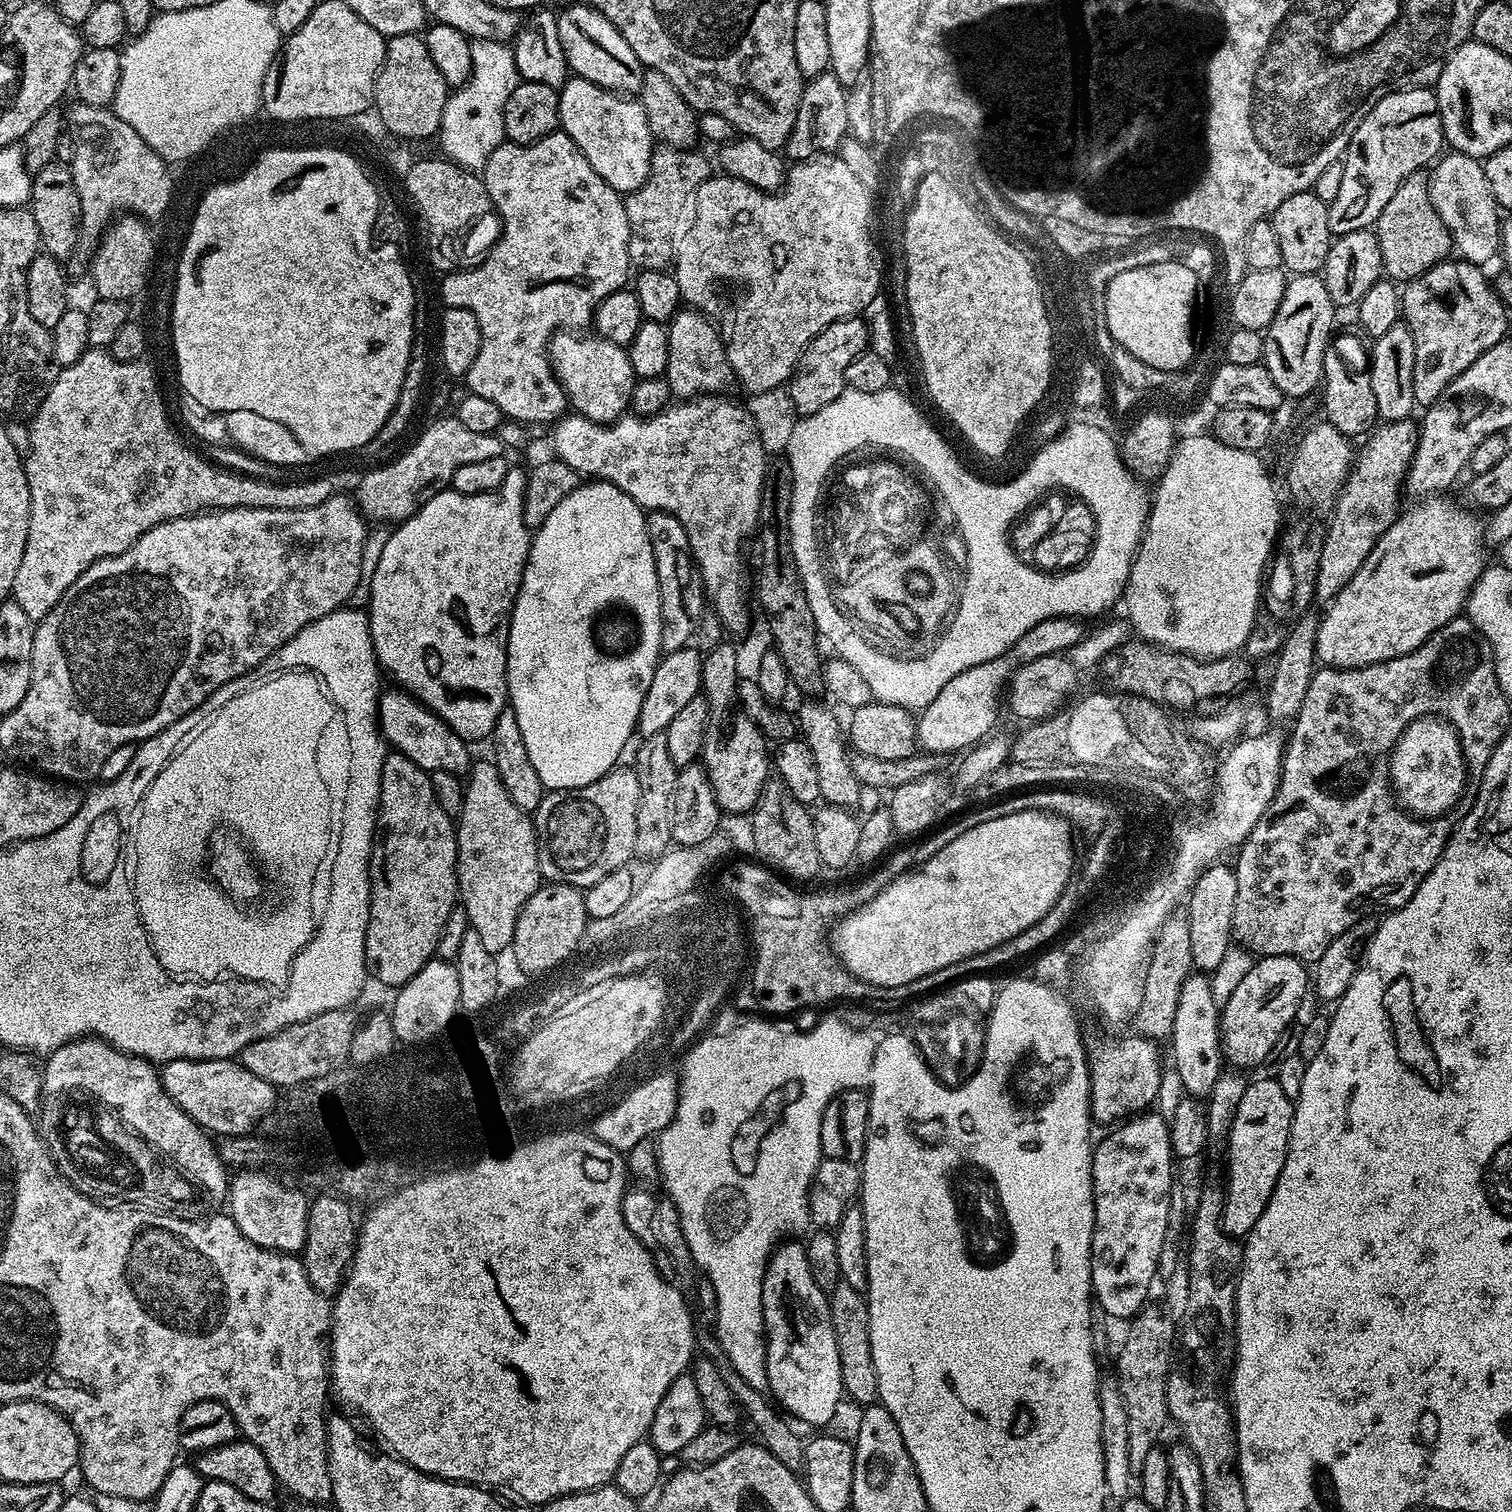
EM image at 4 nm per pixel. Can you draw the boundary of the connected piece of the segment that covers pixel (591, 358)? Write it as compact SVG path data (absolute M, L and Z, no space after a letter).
M561 330L553 336L550 345L552 371L560 379L569 405L579 415L590 418L595 424L610 424L629 411L637 378L625 349L595 334L584 335L588 334Z

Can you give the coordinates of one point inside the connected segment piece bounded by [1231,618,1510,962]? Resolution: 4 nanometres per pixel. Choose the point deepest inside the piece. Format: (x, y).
(1331, 847)

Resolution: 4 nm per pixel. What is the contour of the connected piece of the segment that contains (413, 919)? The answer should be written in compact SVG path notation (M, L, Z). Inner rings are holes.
M389 751L384 758L382 766L382 778L380 779L380 806L378 809L378 839L372 849L372 858L368 861L368 877L372 887L372 897L370 898L370 918L366 926L366 950L364 958L368 961L371 975L377 976L384 984L389 984L392 990L399 989L401 984L410 982L422 966L426 966L429 960L436 955L436 947L440 941L442 930L450 918L452 909L458 904L458 885L456 882L456 829L453 817L444 813L442 806L438 806L438 798L432 789L432 777L424 769L418 767L410 758L406 758L400 752Z

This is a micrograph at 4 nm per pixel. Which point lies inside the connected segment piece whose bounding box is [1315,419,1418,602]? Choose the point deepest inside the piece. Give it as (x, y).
(1366, 507)

